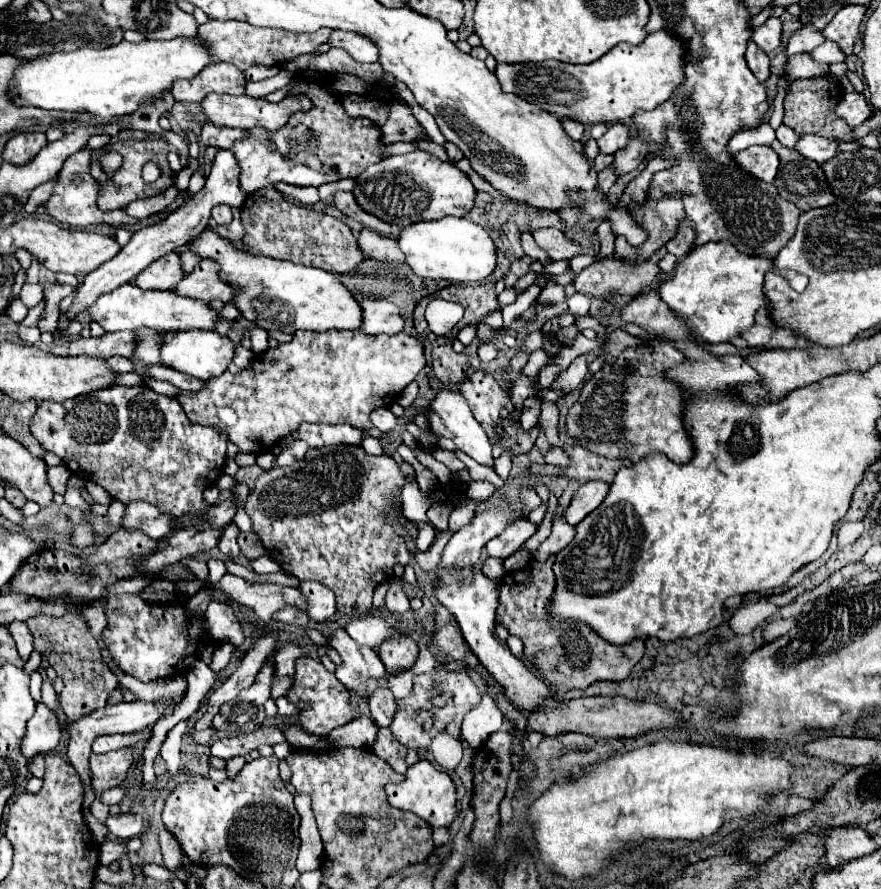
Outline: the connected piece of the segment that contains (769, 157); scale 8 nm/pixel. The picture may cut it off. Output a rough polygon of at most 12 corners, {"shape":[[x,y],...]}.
{"shape":[[749,146],[733,156],[747,174],[773,182],[779,156],[771,146]]}

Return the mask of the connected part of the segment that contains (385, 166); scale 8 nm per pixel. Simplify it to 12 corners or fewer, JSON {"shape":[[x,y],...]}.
{"shape":[[421,150],[371,164],[353,194],[399,228],[467,216],[475,188]]}

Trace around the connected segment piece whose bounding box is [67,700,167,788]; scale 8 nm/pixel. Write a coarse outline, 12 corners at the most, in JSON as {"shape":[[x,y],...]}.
{"shape":[[163,702],[105,706],[67,726],[67,760],[83,788],[101,734],[127,734],[155,724]]}

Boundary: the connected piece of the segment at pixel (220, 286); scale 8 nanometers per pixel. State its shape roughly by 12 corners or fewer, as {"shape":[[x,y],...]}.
{"shape":[[215,260],[201,264],[175,292],[205,302],[235,298],[235,288],[219,280]]}

